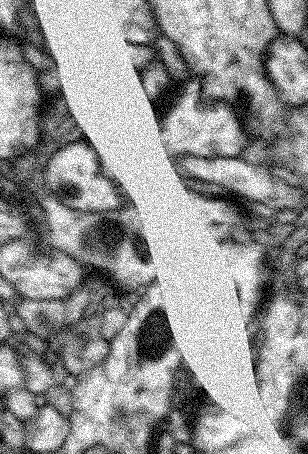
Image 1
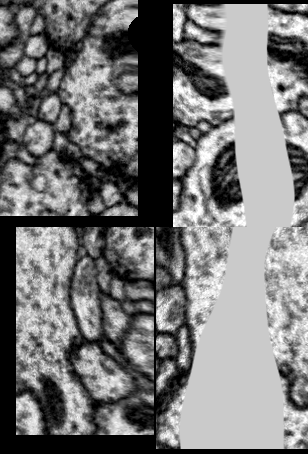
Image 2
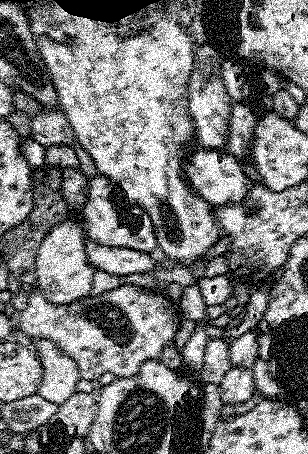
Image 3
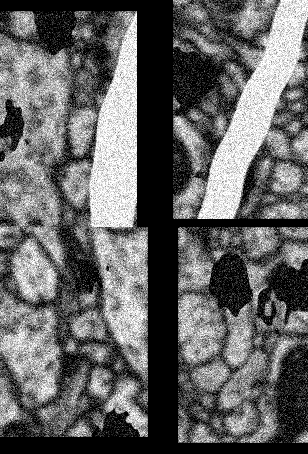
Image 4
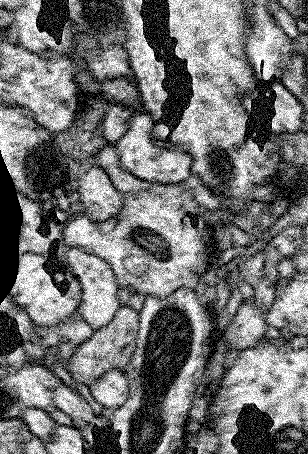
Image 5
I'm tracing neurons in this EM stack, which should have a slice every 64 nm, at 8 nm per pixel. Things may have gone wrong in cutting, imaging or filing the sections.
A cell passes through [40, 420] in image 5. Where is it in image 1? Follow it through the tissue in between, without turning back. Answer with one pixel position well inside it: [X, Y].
[23, 404]

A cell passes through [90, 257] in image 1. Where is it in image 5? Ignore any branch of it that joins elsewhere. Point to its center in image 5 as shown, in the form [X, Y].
[163, 229]

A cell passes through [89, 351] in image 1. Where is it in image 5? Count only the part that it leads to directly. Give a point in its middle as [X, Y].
[114, 391]

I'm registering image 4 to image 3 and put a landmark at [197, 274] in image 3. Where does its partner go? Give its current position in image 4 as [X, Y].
[241, 38]

